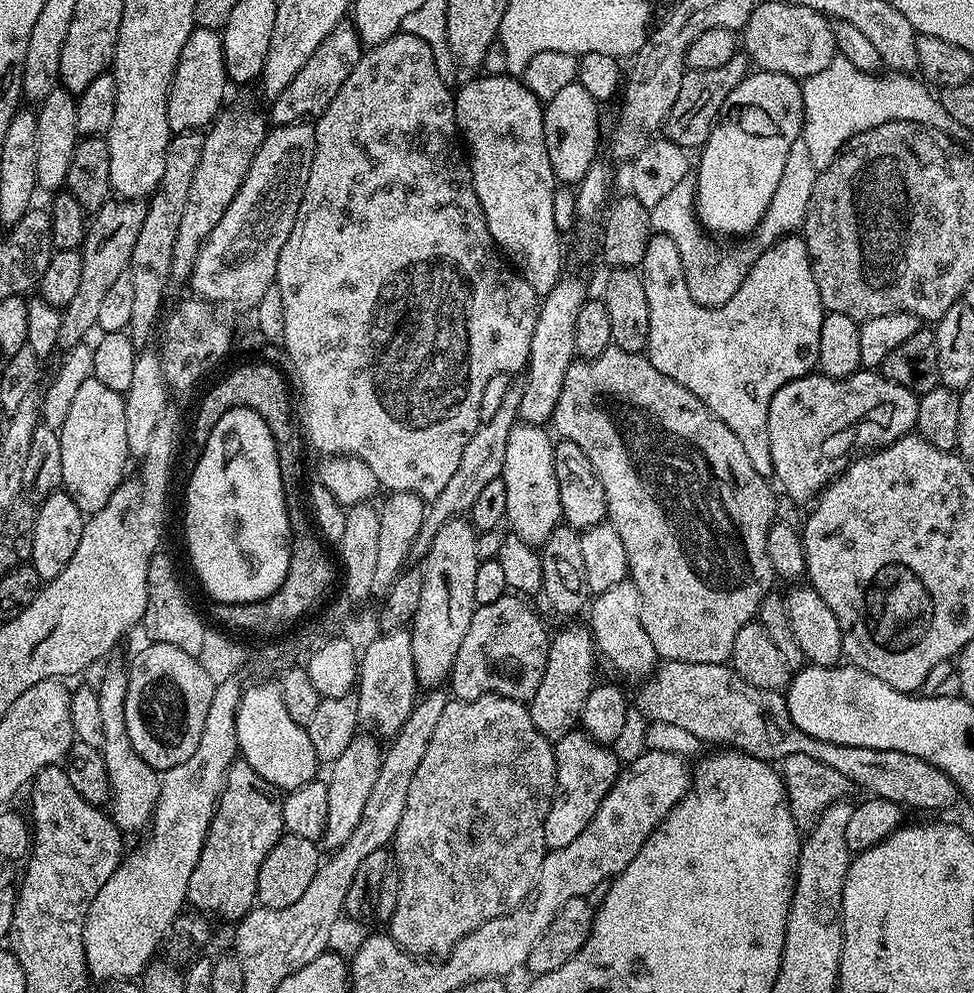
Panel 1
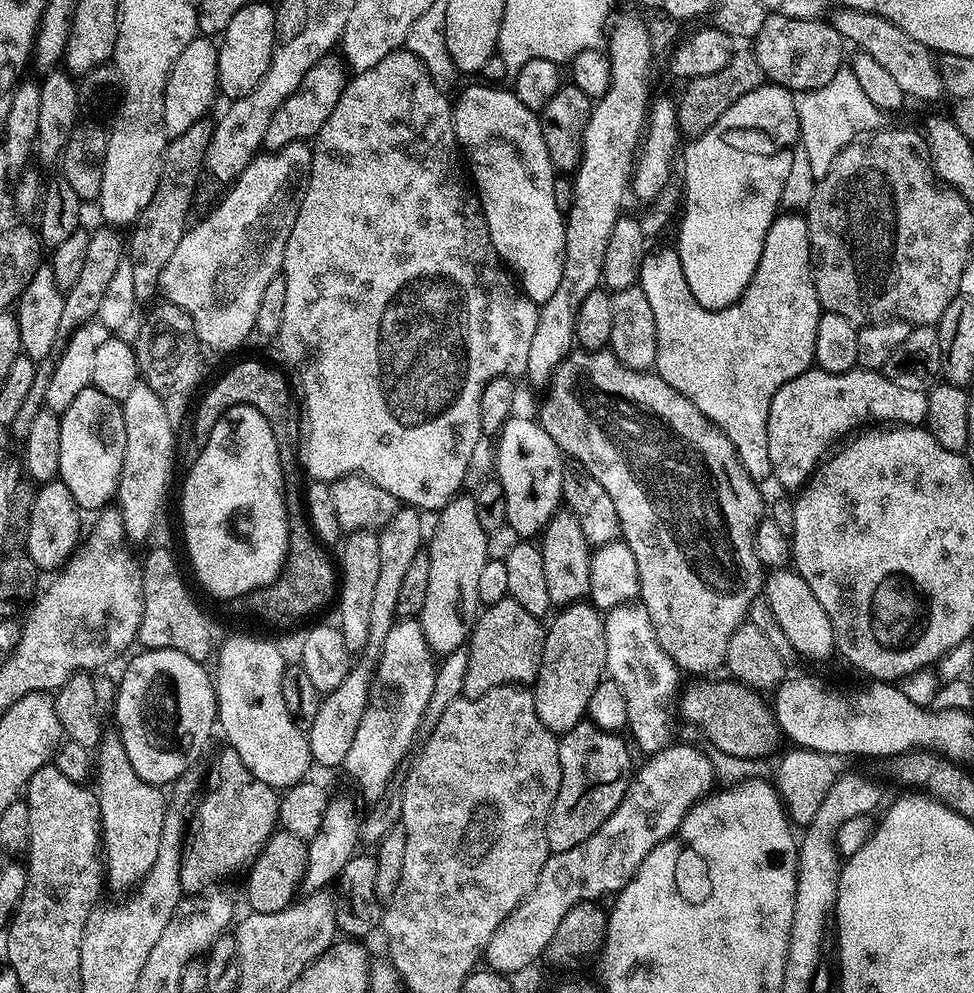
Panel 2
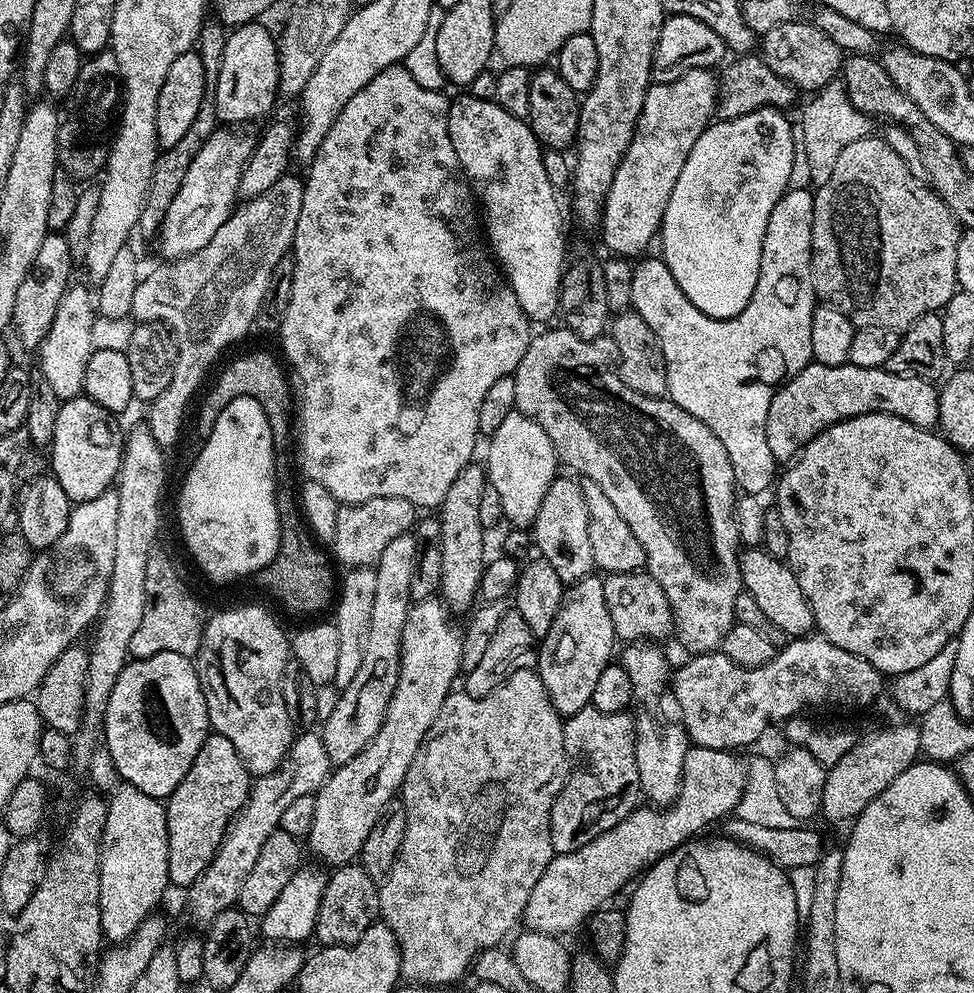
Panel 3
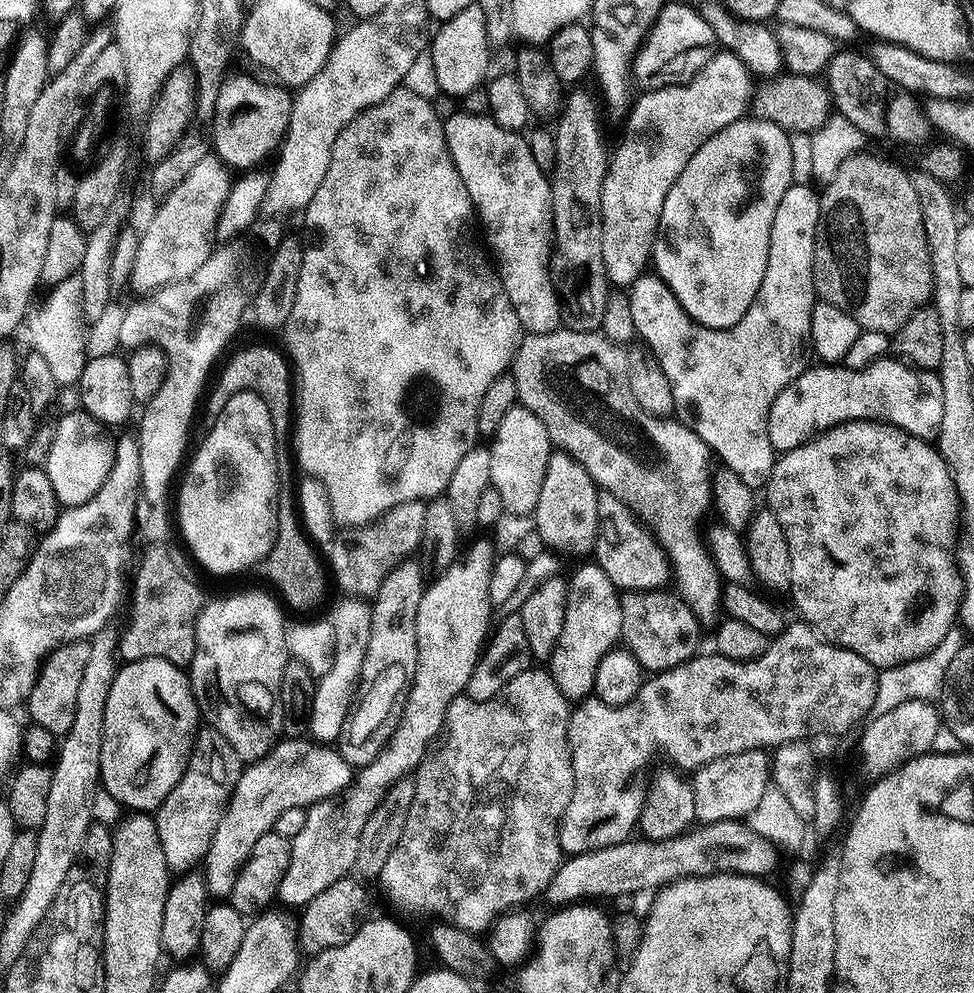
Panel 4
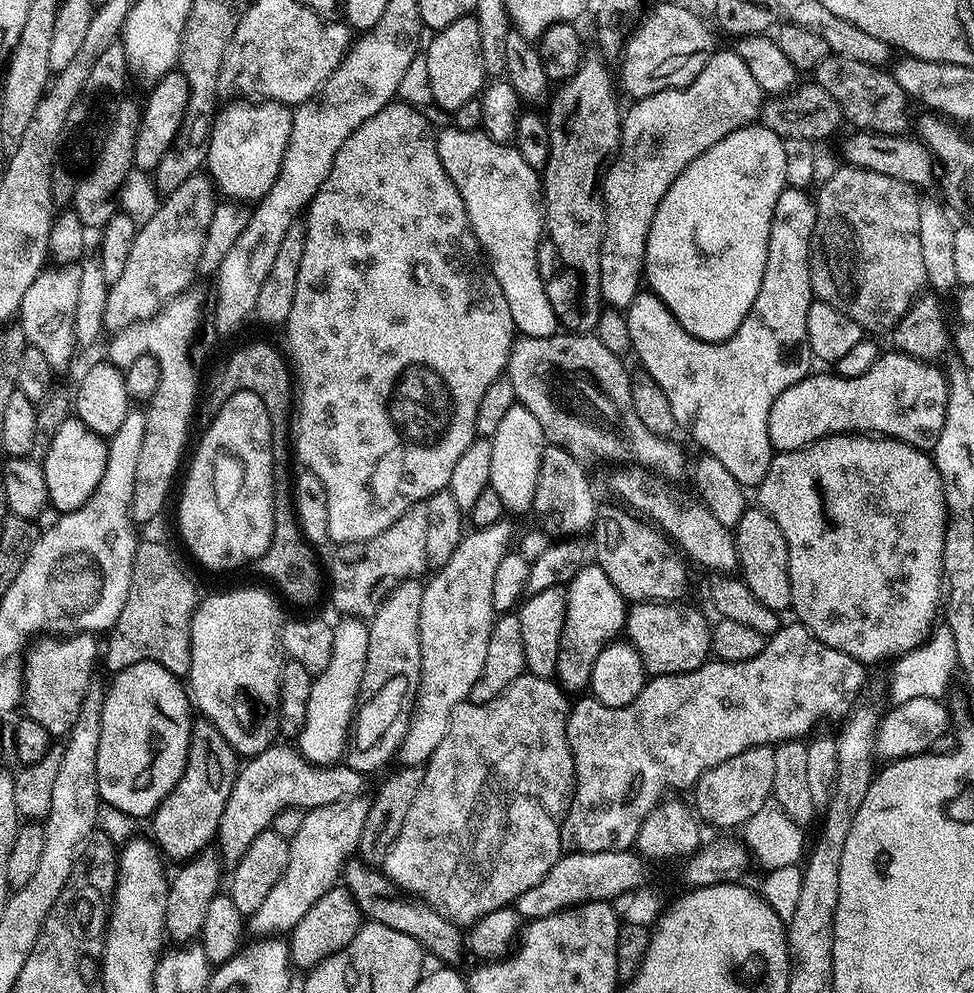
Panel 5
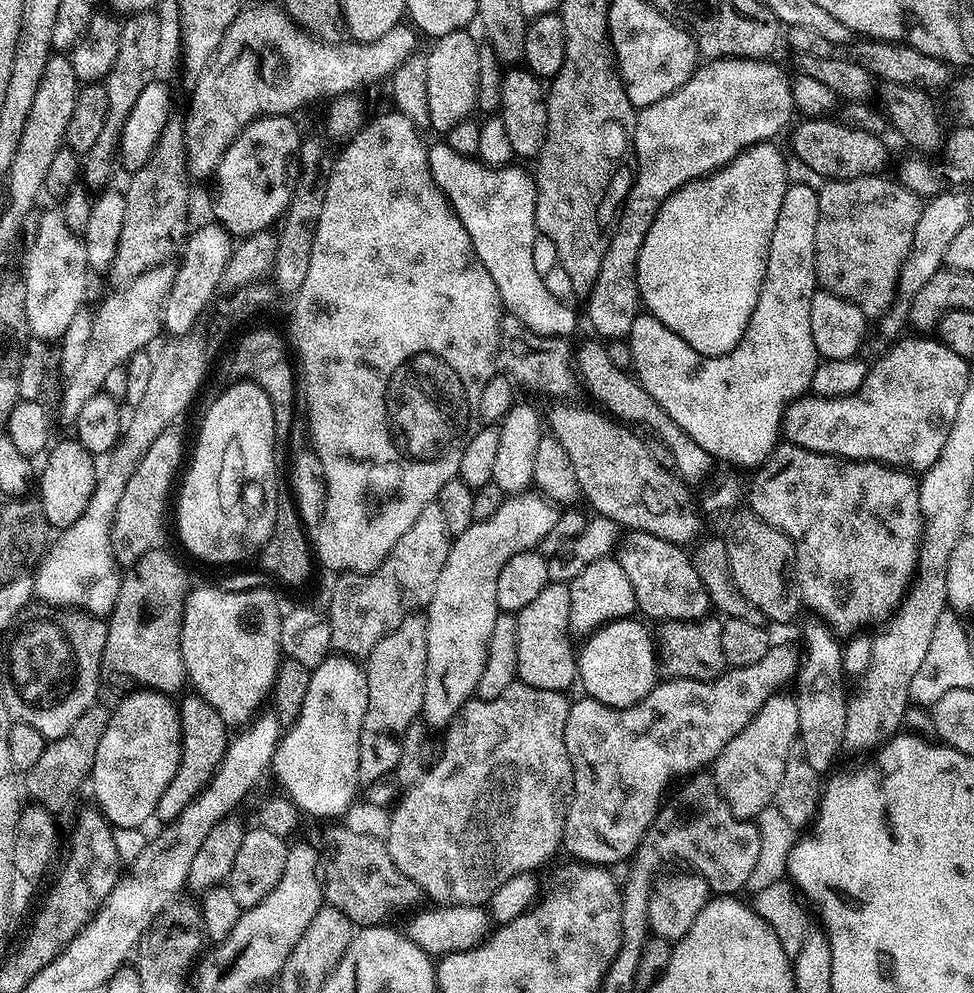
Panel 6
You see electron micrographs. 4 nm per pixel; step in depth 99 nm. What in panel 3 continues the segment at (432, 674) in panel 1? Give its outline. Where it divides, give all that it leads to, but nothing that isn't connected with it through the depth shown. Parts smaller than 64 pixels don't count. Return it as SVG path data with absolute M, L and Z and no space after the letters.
M479 463L468 464L454 478L446 498L438 509L438 519L442 526L442 582L439 599L453 613L467 613L477 603L482 570L486 563L484 556L484 536L486 529L478 518L478 506L482 499L482 490L486 483L486 472Z

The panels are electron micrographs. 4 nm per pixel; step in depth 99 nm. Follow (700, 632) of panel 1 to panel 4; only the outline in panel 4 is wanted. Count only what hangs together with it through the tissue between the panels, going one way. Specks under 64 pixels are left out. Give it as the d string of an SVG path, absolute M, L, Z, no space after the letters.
M563 326L550 334L525 335L510 369L517 401L546 426L553 449L576 459L586 474L590 474L597 489L614 494L637 520L651 529L667 556L670 576L674 584L676 580L674 588L680 599L686 602L701 625L715 625L722 612L722 577L708 552L705 537L696 529L696 523L712 508L713 454L706 442L679 420L655 416L638 406L628 393L627 374L625 349L621 345L608 340L599 331L575 332Z

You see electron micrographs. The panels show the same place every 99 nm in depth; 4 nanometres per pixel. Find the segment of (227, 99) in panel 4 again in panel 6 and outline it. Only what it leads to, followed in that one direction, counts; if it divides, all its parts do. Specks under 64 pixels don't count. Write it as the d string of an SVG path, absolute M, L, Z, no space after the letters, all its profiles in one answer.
M291 115L258 116L243 128L238 138L226 150L222 162L214 173L216 180L216 201L212 204L215 223L221 224L233 237L253 236L256 232L268 230L283 217L292 197L294 173L298 168L298 153L302 143L300 128Z

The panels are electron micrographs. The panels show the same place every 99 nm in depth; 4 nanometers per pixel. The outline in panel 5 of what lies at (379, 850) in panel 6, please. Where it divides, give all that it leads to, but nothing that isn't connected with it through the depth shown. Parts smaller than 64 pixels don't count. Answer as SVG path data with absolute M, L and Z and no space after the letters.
M353 858L344 865L342 884L360 907L361 917L373 924L390 926L390 930L398 930L398 934L410 934L410 938L418 941L429 957L437 956L441 965L459 965L460 948L462 952L461 925L447 920L442 914L438 914L438 910L434 910L429 904L417 902L411 895L380 896L380 880L382 881L381 869L360 858Z

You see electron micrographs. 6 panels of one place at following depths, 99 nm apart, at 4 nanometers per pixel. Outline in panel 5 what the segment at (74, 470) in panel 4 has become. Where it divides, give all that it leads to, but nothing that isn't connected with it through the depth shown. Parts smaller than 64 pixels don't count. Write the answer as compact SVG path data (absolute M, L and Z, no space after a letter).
M69 418L58 428L43 460L43 469L48 491L48 503L57 513L78 510L94 494L98 482L102 482L102 470L106 468L108 440L94 434L81 420Z

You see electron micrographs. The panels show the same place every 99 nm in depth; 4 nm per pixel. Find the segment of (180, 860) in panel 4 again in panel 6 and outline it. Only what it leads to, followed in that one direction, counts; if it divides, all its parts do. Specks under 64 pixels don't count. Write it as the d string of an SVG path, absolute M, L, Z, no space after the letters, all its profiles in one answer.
M189 694L184 701L179 701L178 711L180 761L174 778L170 778L170 786L166 786L166 790L162 790L162 798L158 798L155 819L160 822L176 820L178 814L182 814L182 810L186 810L186 806L190 806L196 795L211 782L226 754L230 739L228 723L218 714L218 710L214 710L214 706L210 706L210 702L206 702L201 696Z

